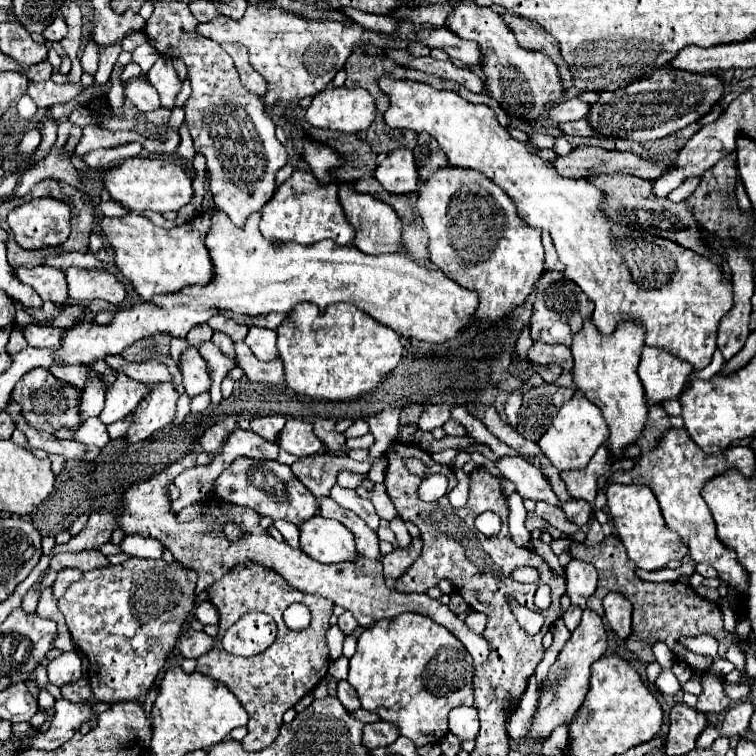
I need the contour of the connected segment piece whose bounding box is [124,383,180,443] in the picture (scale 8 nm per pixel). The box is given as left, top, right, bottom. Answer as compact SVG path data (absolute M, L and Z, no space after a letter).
M158 383L152 391L136 405L136 409L128 415L132 423L124 435L126 443L138 443L150 437L154 431L162 429L164 425L172 423L176 415L176 401L178 393L172 383Z

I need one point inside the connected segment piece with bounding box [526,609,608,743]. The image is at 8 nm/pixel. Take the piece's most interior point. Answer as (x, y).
(562, 693)

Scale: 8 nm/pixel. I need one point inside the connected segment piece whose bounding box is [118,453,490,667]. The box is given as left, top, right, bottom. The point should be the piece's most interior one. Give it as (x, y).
(201, 544)

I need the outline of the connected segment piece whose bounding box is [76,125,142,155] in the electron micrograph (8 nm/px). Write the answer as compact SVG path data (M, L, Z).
M86 125L82 129L82 139L80 143L76 145L76 155L84 155L92 149L102 149L102 147L116 147L116 145L122 145L124 141L128 139L142 139L138 133L134 131L118 131L118 133L112 133L108 129L100 129L96 125Z

